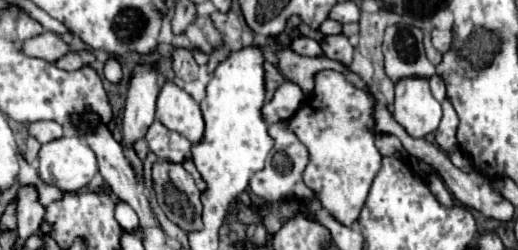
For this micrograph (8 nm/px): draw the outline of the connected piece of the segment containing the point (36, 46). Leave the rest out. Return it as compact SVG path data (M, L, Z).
M44 32L24 42L24 54L32 58L56 62L60 56L68 54L68 46L54 32Z

